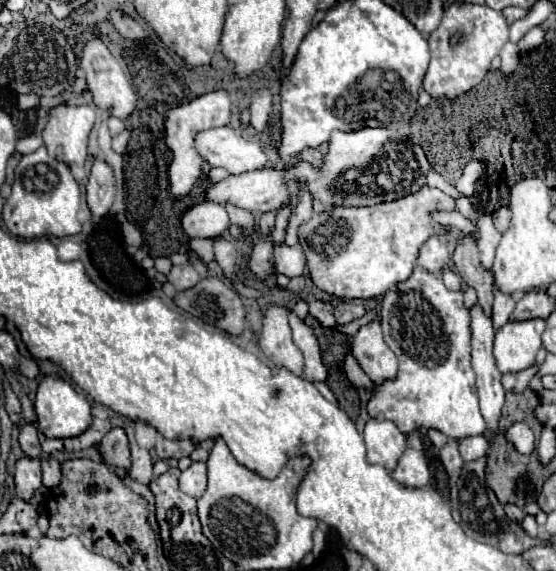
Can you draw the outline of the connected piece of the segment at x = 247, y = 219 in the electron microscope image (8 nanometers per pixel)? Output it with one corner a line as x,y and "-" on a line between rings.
227,206
227,214
231,218
233,224
239,224
243,228
247,228
249,232
253,230
253,224
255,224
255,218
249,210
243,210
243,208
235,208
235,206

